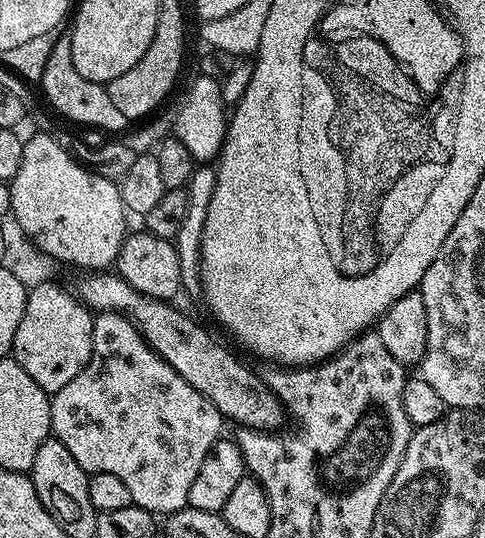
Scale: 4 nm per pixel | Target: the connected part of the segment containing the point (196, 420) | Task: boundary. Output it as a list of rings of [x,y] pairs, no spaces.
[[[103,311],[93,315],[91,349],[93,352],[84,369],[75,377],[71,377],[71,381],[67,381],[67,385],[63,385],[63,389],[52,392],[49,405],[51,425],[53,426],[52,434],[63,445],[67,445],[67,453],[71,453],[71,457],[75,457],[75,461],[79,461],[79,465],[90,475],[115,473],[115,477],[119,477],[119,481],[123,481],[123,485],[127,485],[136,506],[153,512],[157,517],[174,515],[177,511],[182,511],[184,507],[189,506],[191,485],[199,473],[199,465],[203,465],[203,457],[207,457],[209,450],[216,445],[218,439],[222,438],[223,416],[219,413],[219,409],[215,409],[215,405],[211,405],[211,401],[207,401],[207,397],[203,397],[203,393],[191,389],[191,385],[187,385],[187,381],[183,381],[183,377],[179,377],[179,373],[175,373],[175,369],[171,369],[171,365],[167,365],[167,361],[163,361],[163,357],[159,357],[149,348],[149,344],[137,331],[136,325],[121,312]]]

